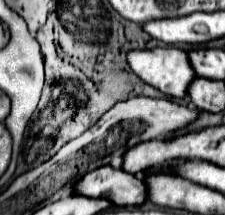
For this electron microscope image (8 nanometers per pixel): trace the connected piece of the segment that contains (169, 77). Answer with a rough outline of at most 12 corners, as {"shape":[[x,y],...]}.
{"shape":[[176,46],[130,50],[138,78],[184,98],[196,78]]}

